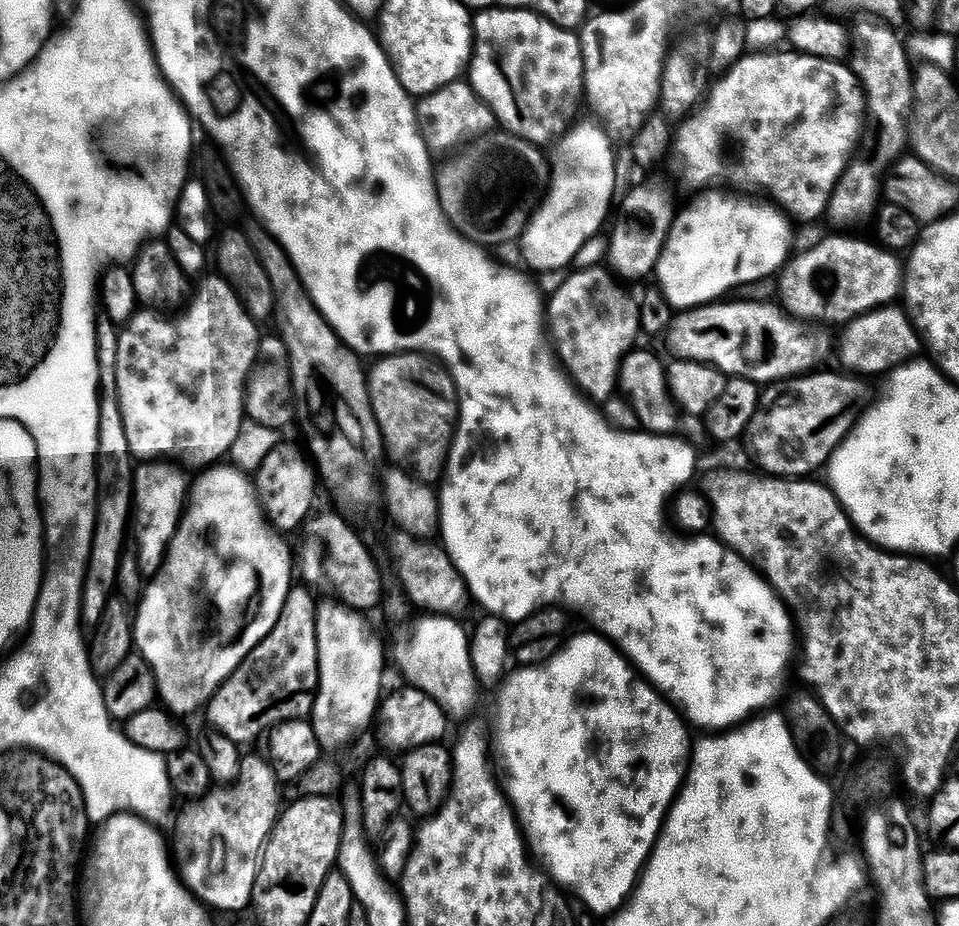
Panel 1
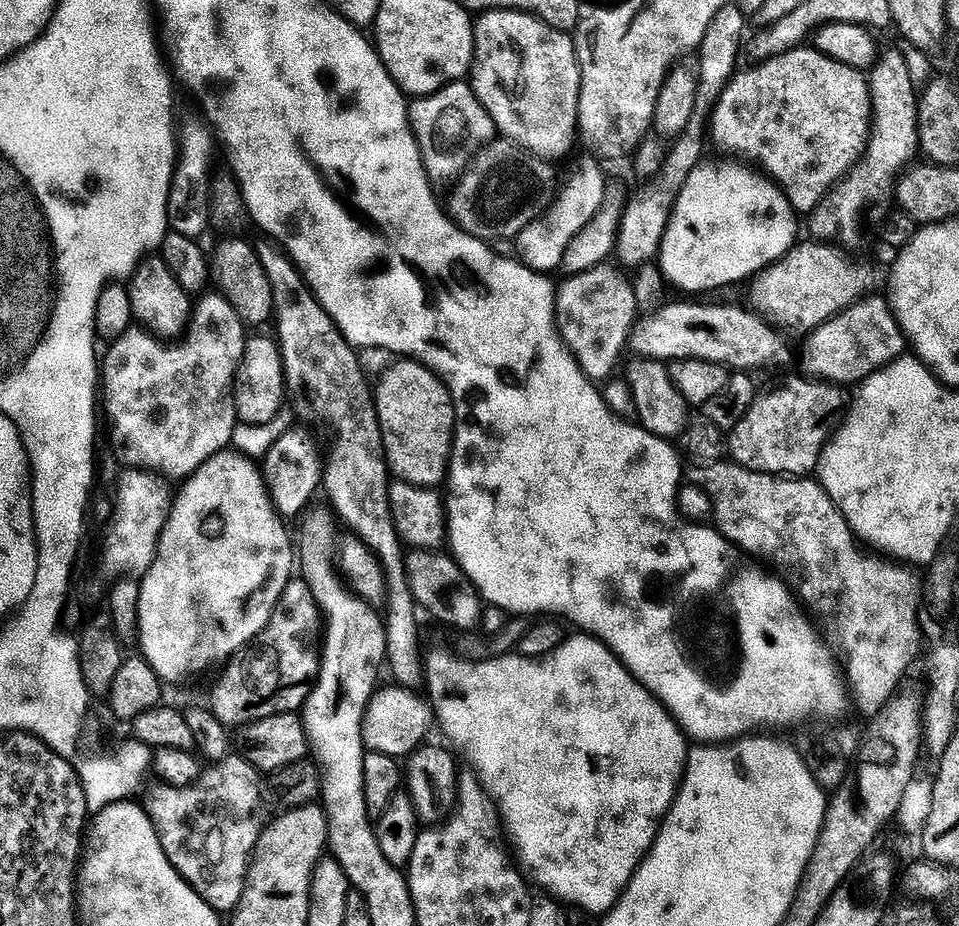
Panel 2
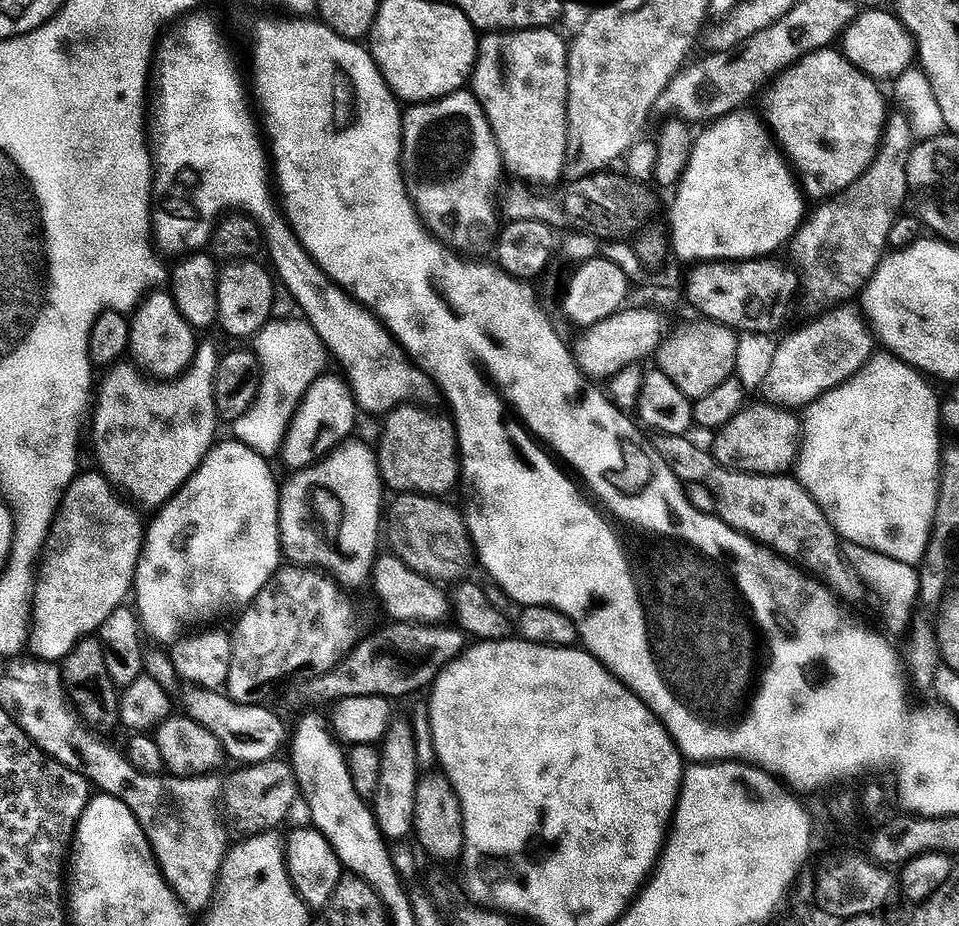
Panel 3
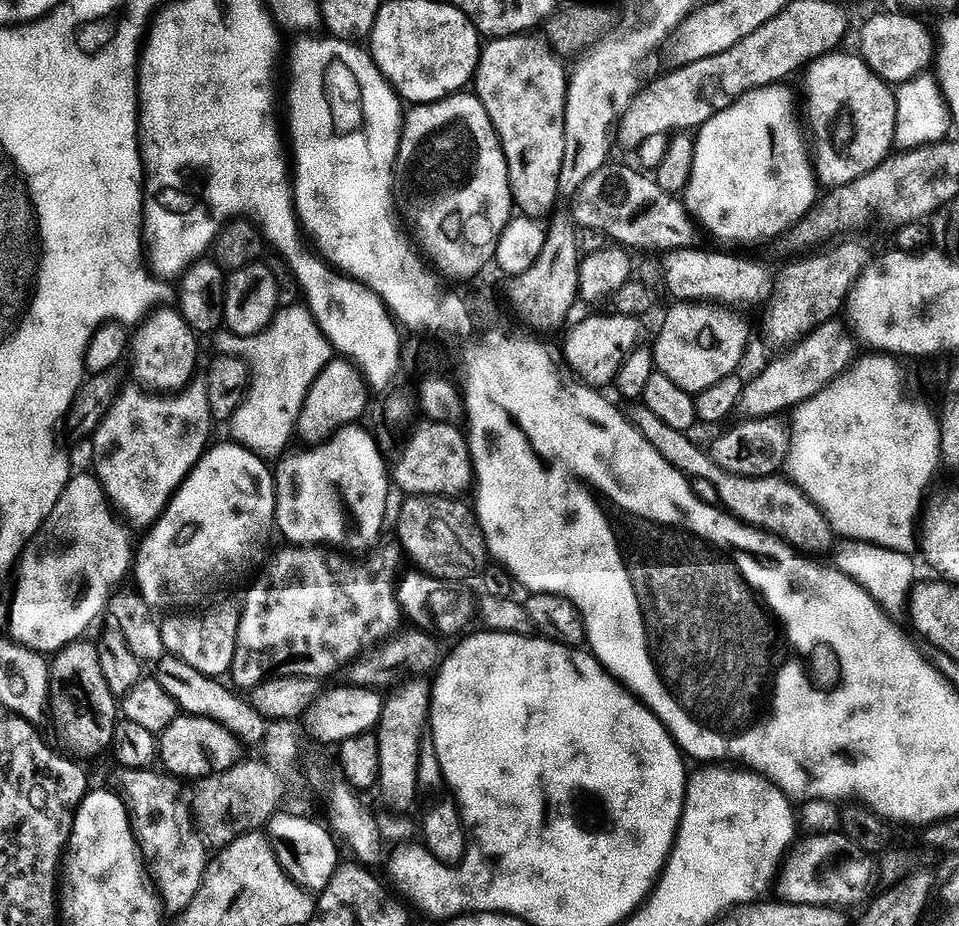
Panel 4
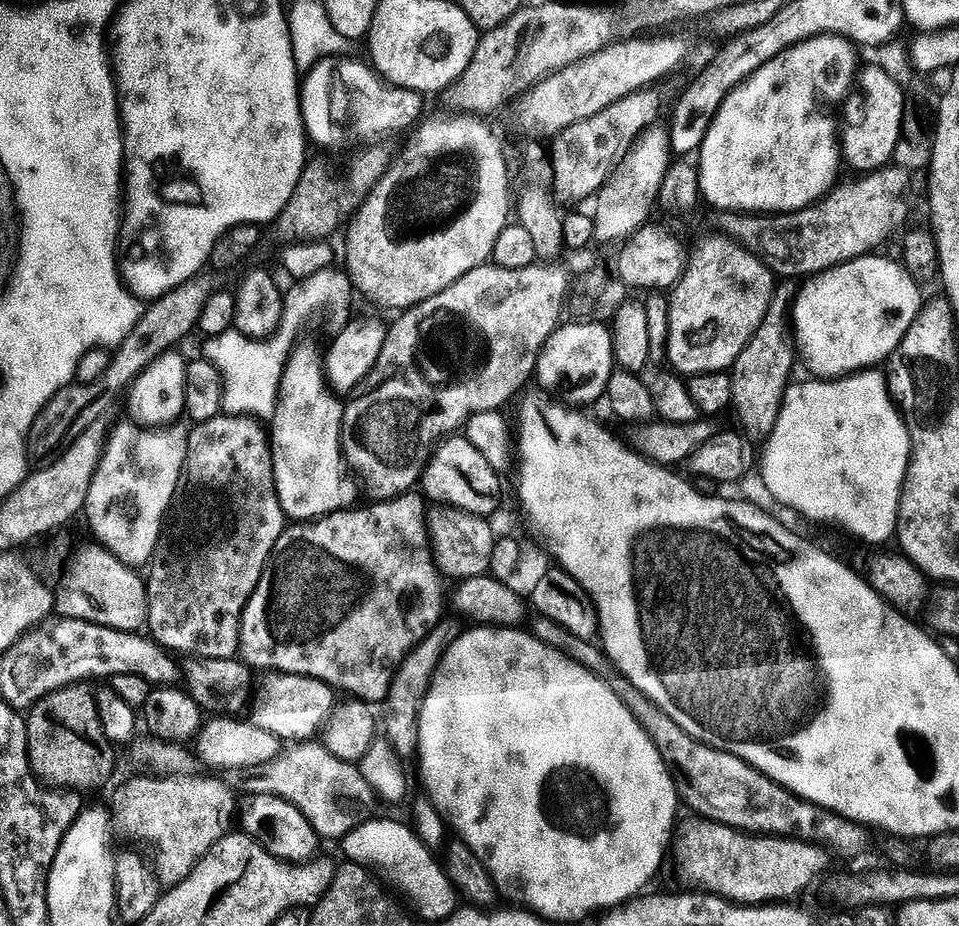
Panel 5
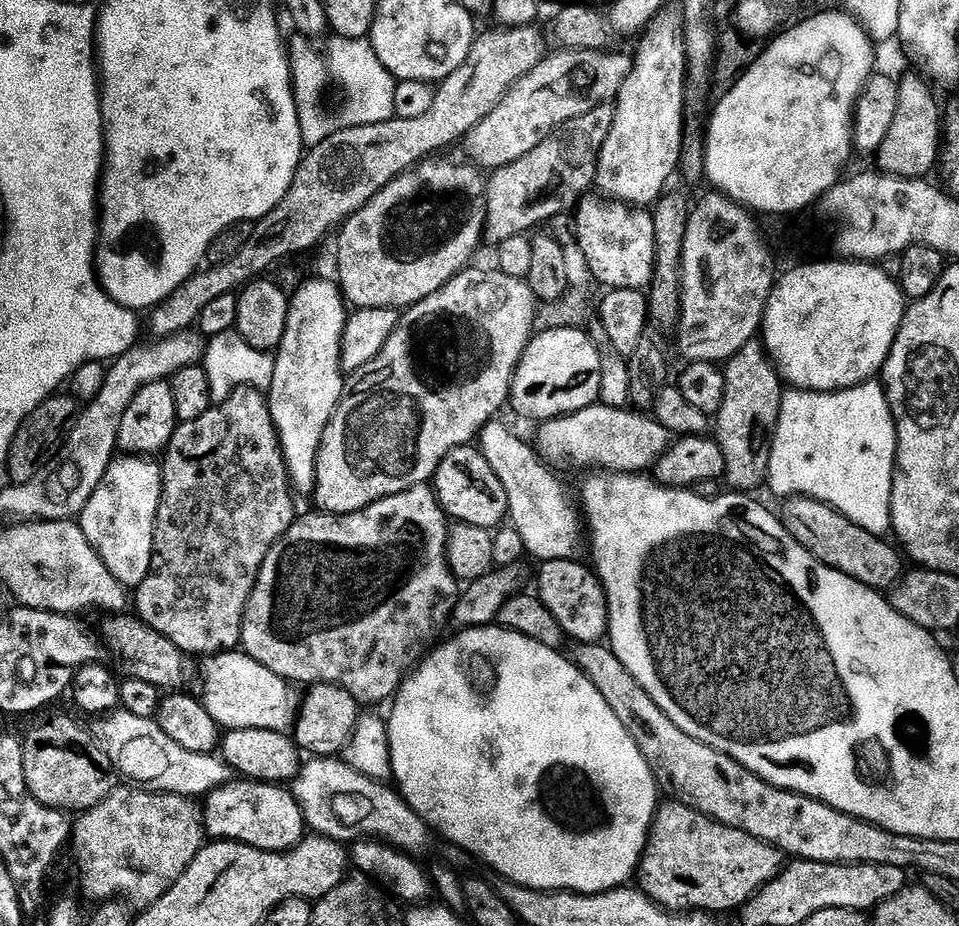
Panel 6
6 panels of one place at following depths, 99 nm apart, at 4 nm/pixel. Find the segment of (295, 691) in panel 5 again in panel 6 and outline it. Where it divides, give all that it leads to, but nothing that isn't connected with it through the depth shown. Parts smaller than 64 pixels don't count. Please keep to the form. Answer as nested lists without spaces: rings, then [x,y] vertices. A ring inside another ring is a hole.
[[[243,650],[218,652],[209,656],[204,664],[204,709],[214,723],[224,730],[265,728],[275,732],[288,732],[298,712],[298,699],[291,692],[289,681],[274,670],[266,670],[262,662],[250,658]]]

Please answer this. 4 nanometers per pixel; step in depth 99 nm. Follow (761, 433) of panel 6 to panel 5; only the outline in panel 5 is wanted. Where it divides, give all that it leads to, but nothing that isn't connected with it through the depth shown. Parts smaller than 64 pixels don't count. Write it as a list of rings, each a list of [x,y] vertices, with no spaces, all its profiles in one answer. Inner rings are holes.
[[[788,278],[781,279],[777,283],[774,294],[771,296],[771,302],[770,302],[770,306],[767,308],[766,318],[762,320],[762,325],[759,326],[758,330],[755,331],[754,338],[750,340],[745,350],[743,350],[742,354],[738,356],[738,358],[735,360],[733,364],[733,366],[751,366],[753,370],[752,371],[742,370],[742,372],[746,372],[746,373],[740,376],[740,368],[732,368],[732,381],[734,382],[734,402],[738,404],[740,403],[746,404],[747,410],[750,412],[751,416],[758,422],[758,428],[760,431],[764,432],[763,434],[771,433],[772,425],[775,424],[777,420],[777,416],[780,413],[781,406],[784,403],[784,395],[787,392],[787,389],[790,384],[790,379],[788,380],[788,378],[790,376],[790,370],[794,366],[794,354],[796,355],[796,348],[795,348],[795,345],[793,344],[793,341],[791,340],[791,337],[789,336],[790,330],[789,330],[789,327],[787,330],[786,324],[788,323],[789,325],[790,311],[793,305],[793,302],[795,301],[795,297],[796,297],[796,286],[788,286]]]

